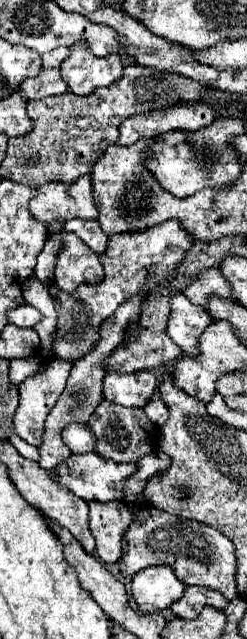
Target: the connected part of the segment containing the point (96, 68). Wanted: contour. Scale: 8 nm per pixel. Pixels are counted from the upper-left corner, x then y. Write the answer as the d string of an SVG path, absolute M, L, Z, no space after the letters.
M74 47L70 59L62 63L62 79L68 89L80 97L92 95L100 87L108 87L122 77L122 61L118 55L108 55L106 59L98 59L90 55L90 51L82 51L82 47Z

